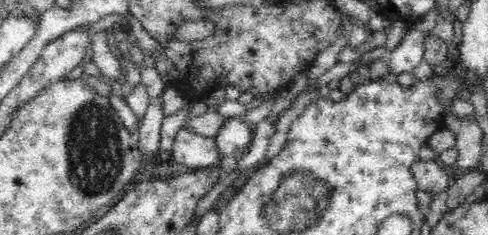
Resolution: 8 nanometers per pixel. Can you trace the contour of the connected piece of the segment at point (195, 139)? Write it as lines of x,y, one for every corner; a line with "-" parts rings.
183,127
175,136
171,153
178,164
191,170
209,167
222,160
215,145
215,137
202,136

